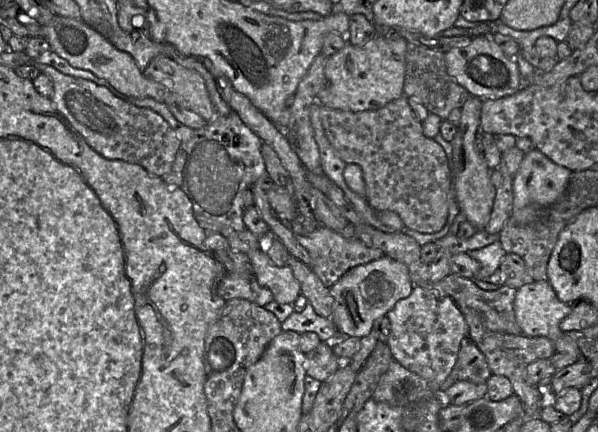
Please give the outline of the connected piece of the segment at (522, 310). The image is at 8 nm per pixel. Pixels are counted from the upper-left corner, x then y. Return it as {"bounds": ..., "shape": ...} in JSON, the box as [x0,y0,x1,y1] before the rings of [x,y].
{"bounds":[514,280,581,355],"shape":[[[548,280],[535,281],[517,289],[514,311],[516,321],[523,335],[528,337],[546,337],[554,343],[556,352],[581,355],[576,342],[560,329],[561,321],[571,313],[571,304],[564,303],[558,299]]]}

